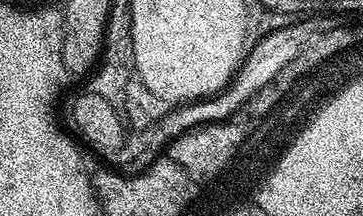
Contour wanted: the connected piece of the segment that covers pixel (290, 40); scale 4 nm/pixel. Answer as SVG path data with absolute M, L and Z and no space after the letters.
M304 17L303 25L301 26L285 27L286 31L276 29L274 32L268 33L251 49L241 67L233 75L233 79L227 83L225 90L221 90L218 94L211 95L209 98L186 102L182 106L174 108L162 119L159 119L157 123L151 124L150 135L143 135L142 132L139 132L127 142L124 147L126 151L118 159L119 165L123 168L119 168L126 173L144 171L169 148L171 141L176 137L188 133L194 127L202 127L206 123L221 123L230 118L254 94L259 93L260 89L264 88L264 85L268 85L274 77L279 75L282 70L292 68L294 65L291 62L291 58L294 58L294 55L301 53L306 45L310 45L323 31L331 28L331 20L326 19Z

